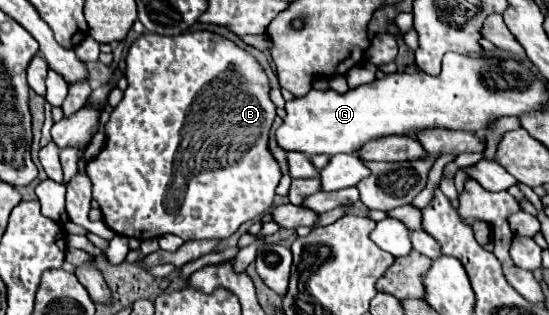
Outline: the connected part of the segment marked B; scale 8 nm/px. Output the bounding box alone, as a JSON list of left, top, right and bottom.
[87,30,281,240]

